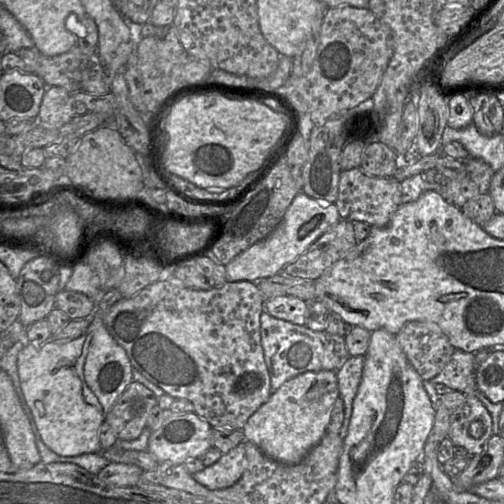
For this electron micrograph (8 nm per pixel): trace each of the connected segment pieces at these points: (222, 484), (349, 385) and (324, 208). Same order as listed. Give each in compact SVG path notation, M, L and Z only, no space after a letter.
M245 441L222 454L214 464L193 474L193 478L210 490L231 487L243 475L246 468Z
M350 356L346 360L344 360L342 366L339 370L337 370L337 381L338 381L338 389L339 389L339 397L344 402L344 421L339 432L339 436L342 432L344 424L348 424L349 416L351 410L353 410L353 402L354 398L358 392L358 388L362 379L363 368L365 363L365 356Z
M300 191L286 209L280 223L269 235L239 253L225 265L227 281L261 280L280 273L287 264L303 254L317 238L340 219L335 203L319 201Z

